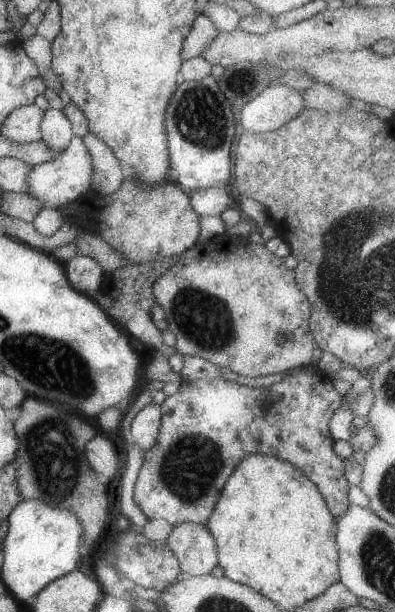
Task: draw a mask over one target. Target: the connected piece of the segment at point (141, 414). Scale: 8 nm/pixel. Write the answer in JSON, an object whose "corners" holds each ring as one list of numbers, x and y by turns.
{"corners":[[153,402,139,410,129,424,131,443,136,444,144,452,155,444,160,425,160,405]]}

